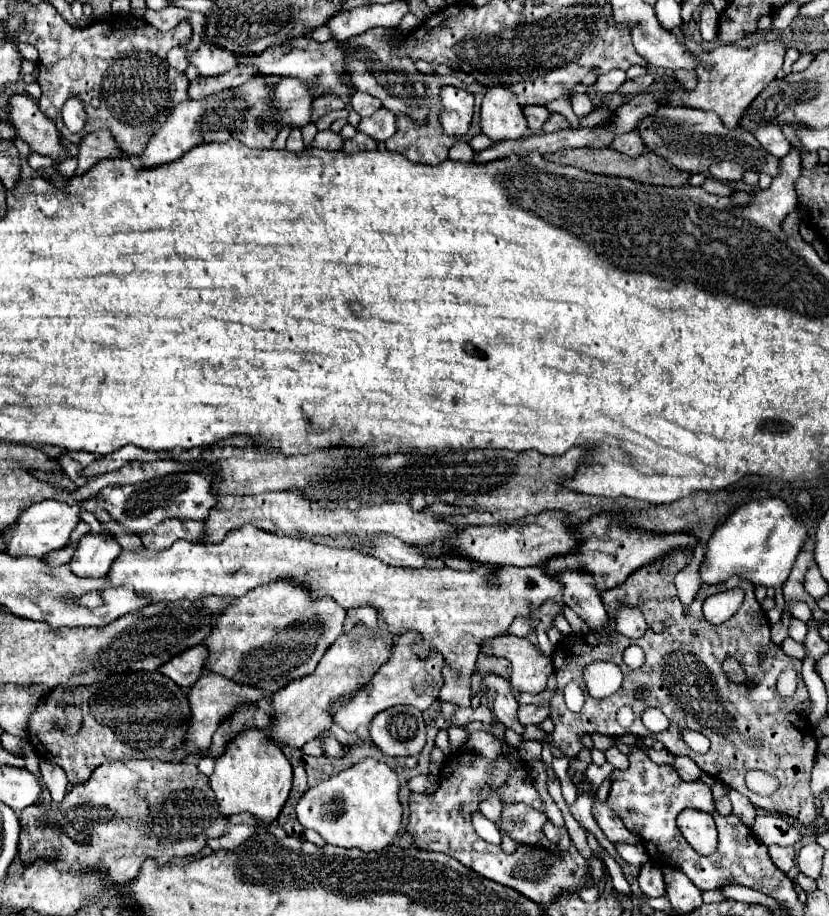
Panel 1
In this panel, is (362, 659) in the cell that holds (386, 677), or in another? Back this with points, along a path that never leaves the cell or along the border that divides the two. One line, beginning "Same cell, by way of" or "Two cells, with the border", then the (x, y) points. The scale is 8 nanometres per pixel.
Two cells, with the border (332, 705), (336, 701), (347, 701), (354, 698), (361, 688), (364, 688), (371, 682), (373, 676), (381, 669), (381, 666), (388, 662), (399, 636)

